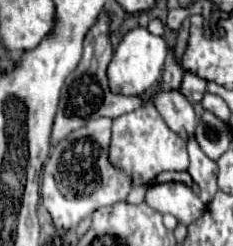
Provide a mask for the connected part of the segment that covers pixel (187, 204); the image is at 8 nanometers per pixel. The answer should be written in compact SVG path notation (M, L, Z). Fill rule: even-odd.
M165 182L149 188L145 202L161 214L173 214L185 226L197 220L205 210L201 198L183 182Z

